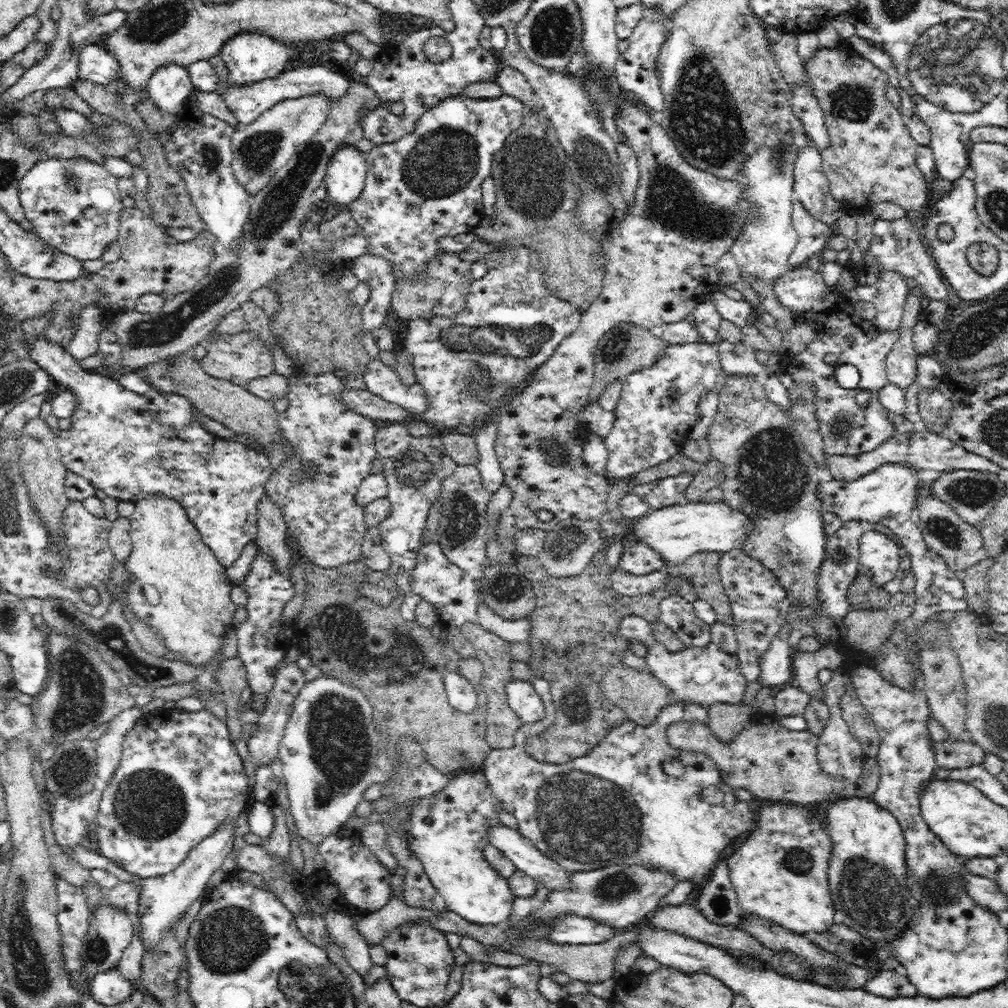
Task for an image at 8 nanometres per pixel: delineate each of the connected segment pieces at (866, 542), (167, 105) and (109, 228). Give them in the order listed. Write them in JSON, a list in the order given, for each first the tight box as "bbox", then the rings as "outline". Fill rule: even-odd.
[{"bbox":[858,527,902,586],"outline":[[[865,527],[859,544],[858,572],[876,586],[884,586],[900,573],[902,546],[896,538]]]},{"bbox":[145,65,193,115],"outline":[[[162,65],[145,86],[156,107],[172,115],[181,112],[193,88],[187,67],[178,65]]]},{"bbox":[19,158,123,260],"outline":[[[43,158],[19,182],[19,199],[26,219],[33,224],[33,231],[43,243],[57,248],[78,260],[101,258],[108,244],[118,240],[118,226],[123,193],[118,189],[118,180],[103,166],[90,159]]]}]

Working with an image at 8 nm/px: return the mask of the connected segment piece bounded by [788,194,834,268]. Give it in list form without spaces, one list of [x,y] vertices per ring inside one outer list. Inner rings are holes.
[[[793,195],[792,220],[799,232],[799,241],[788,258],[789,268],[800,267],[812,254],[820,254],[827,247],[828,240],[834,235],[831,225],[808,214],[800,199]]]

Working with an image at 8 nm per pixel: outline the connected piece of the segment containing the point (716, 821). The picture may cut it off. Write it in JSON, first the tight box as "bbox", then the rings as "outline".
{"bbox":[482,680,756,886],"outline":[[[546,680],[538,681],[539,693],[542,697],[542,704],[545,706],[546,714],[542,720],[534,722],[534,724],[521,724],[520,728],[516,730],[514,734],[514,746],[512,748],[504,749],[491,749],[488,756],[485,758],[485,763],[482,766],[482,771],[487,778],[488,784],[492,794],[501,802],[503,810],[506,812],[512,812],[513,817],[516,818],[516,822],[519,826],[519,831],[524,838],[532,841],[532,844],[538,848],[538,850],[544,852],[544,855],[548,856],[551,860],[558,862],[562,869],[568,870],[568,873],[574,874],[584,870],[596,870],[602,869],[609,865],[644,865],[646,867],[656,867],[658,870],[672,870],[672,875],[678,879],[679,882],[692,881],[694,886],[704,886],[708,882],[720,853],[730,845],[733,838],[740,836],[742,832],[746,830],[753,830],[756,824],[752,817],[752,810],[750,809],[750,803],[748,801],[740,801],[734,795],[734,789],[723,781],[720,771],[707,753],[704,752],[692,752],[691,750],[680,750],[674,748],[668,744],[666,728],[672,722],[678,722],[683,720],[684,704],[681,701],[676,700],[675,703],[667,704],[656,717],[656,720],[652,722],[650,726],[643,727],[636,724],[633,720],[626,719],[620,726],[610,729],[608,734],[598,743],[596,748],[584,755],[580,755],[578,758],[573,758],[571,761],[562,763],[561,765],[550,764],[548,762],[538,762],[536,759],[530,757],[526,751],[524,751],[524,744],[526,744],[526,738],[533,736],[550,728],[554,724],[554,718],[556,718],[556,709],[553,705],[553,700],[550,694],[550,683]]]}

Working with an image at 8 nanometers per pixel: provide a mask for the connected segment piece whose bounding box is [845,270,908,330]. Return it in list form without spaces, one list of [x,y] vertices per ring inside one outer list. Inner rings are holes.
[[[883,271],[873,285],[855,286],[845,294],[850,302],[871,302],[876,309],[875,324],[879,330],[898,330],[908,296],[906,278],[894,271]]]

